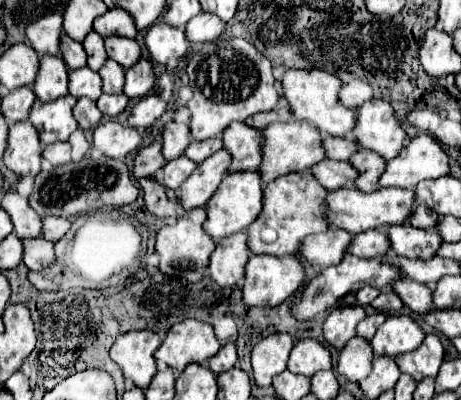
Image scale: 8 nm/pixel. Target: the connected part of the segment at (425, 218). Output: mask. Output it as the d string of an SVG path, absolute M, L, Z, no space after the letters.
M416 204L416 212L412 212L412 220L408 220L416 228L434 228L438 222L438 214L430 208L424 208L424 204Z

